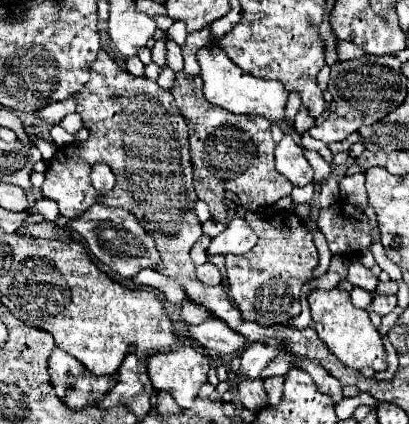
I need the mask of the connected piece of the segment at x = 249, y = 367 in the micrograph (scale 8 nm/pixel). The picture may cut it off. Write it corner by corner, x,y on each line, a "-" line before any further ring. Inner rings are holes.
253,342
241,354
241,374
237,378
257,378
263,368
269,366
279,354
287,354
287,350
279,350
279,346
263,346
263,342

